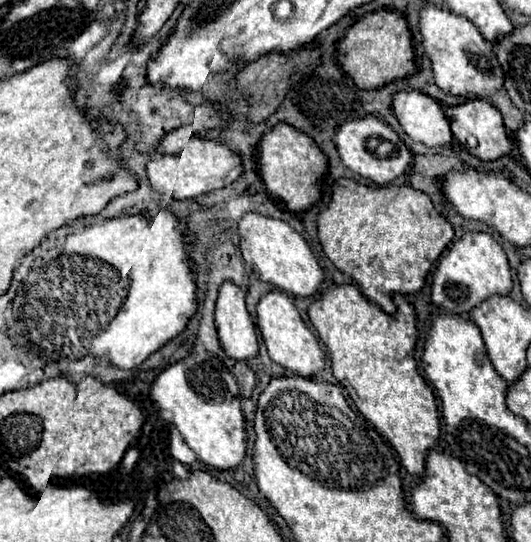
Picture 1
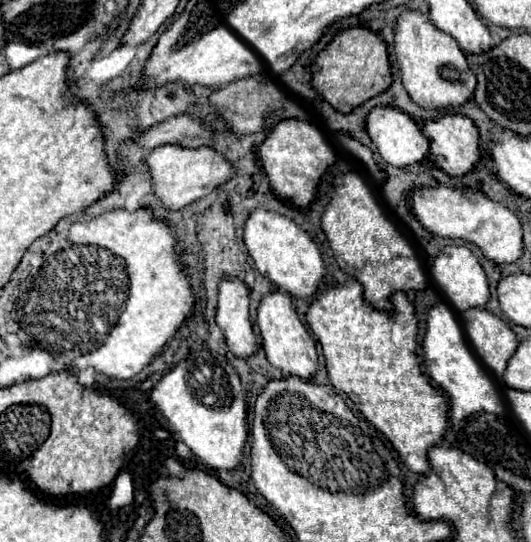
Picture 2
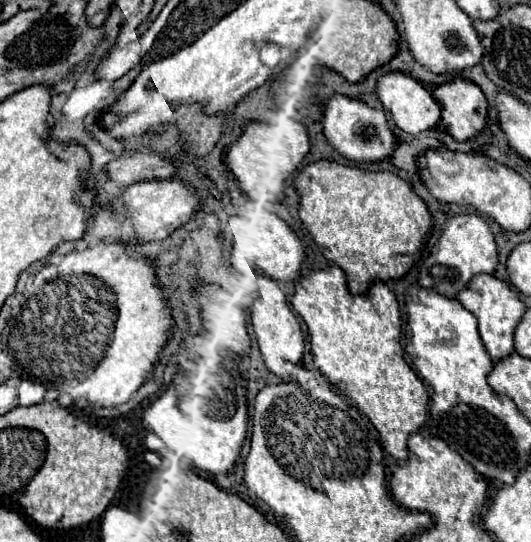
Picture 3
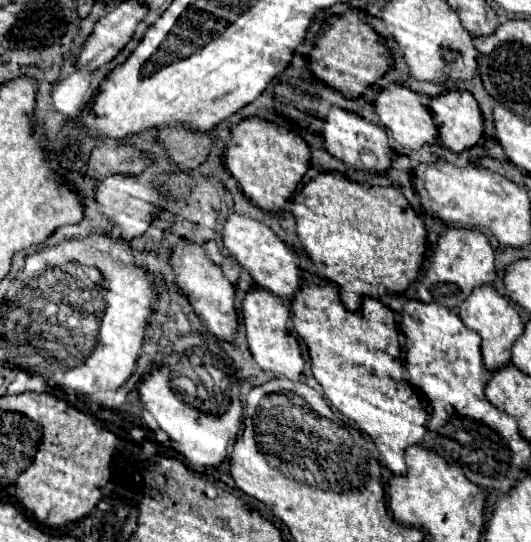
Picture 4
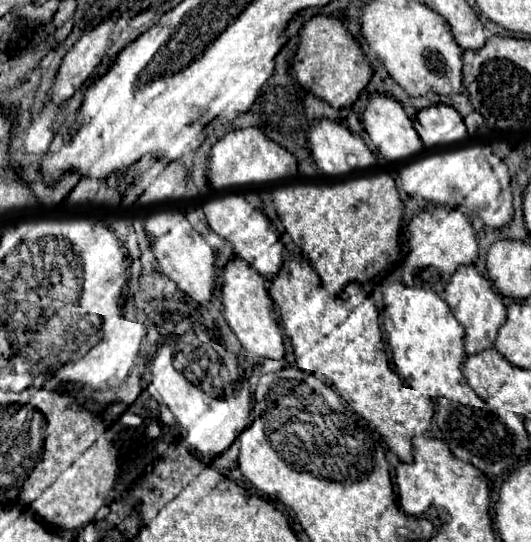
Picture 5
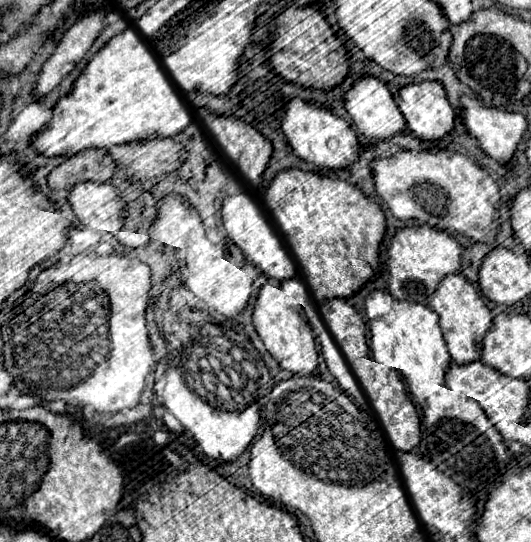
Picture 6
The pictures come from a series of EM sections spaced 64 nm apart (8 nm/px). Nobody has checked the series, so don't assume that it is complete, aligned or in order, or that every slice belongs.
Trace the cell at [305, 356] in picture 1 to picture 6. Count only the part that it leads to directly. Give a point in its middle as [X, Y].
[278, 315]

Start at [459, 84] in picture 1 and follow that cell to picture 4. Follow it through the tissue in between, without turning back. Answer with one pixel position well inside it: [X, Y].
[437, 48]

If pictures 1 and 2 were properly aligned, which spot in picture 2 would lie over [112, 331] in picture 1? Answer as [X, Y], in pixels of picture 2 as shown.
[115, 335]

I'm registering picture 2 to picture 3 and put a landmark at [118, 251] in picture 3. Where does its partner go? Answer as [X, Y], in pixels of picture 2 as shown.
[125, 227]

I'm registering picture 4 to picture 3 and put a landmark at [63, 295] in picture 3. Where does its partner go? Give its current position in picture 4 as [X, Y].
[61, 277]

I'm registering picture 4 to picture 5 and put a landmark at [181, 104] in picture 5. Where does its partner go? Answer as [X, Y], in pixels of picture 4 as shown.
[190, 89]

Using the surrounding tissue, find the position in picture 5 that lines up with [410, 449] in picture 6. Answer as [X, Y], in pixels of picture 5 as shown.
[420, 427]

